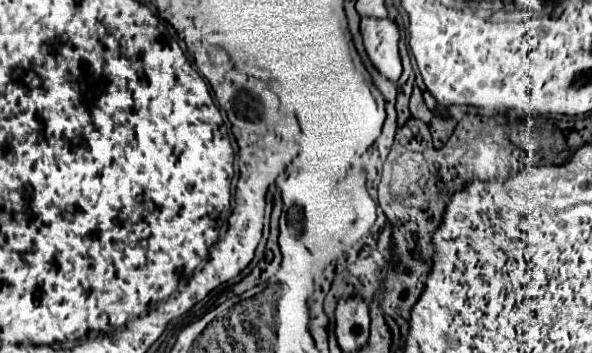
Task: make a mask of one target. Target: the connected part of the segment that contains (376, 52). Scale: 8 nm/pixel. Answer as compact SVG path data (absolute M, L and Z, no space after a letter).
M361 19L361 35L371 63L391 81L401 77L401 57L399 57L399 29L391 19Z

